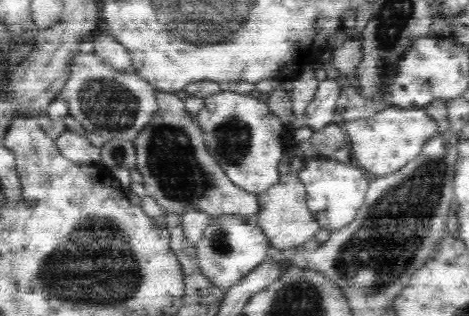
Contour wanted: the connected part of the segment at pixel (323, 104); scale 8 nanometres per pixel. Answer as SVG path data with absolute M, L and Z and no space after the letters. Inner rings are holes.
M328 78L319 82L315 98L305 111L303 124L314 133L323 130L327 124L337 120L335 108L339 98L340 86L337 81Z

